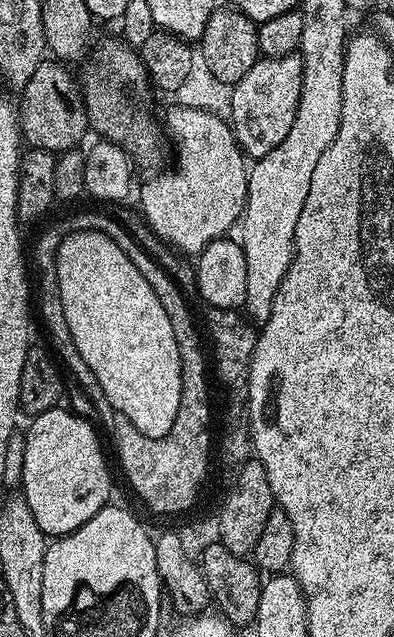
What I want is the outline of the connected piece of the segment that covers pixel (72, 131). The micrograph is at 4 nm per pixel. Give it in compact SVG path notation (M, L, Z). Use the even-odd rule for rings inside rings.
M45 58L40 61L40 65L30 74L26 86L19 93L18 115L20 117L20 132L23 139L31 147L41 148L53 154L66 152L71 148L77 147L80 140L89 133L88 113L84 109L83 95L73 76L64 68L65 65L55 58Z

